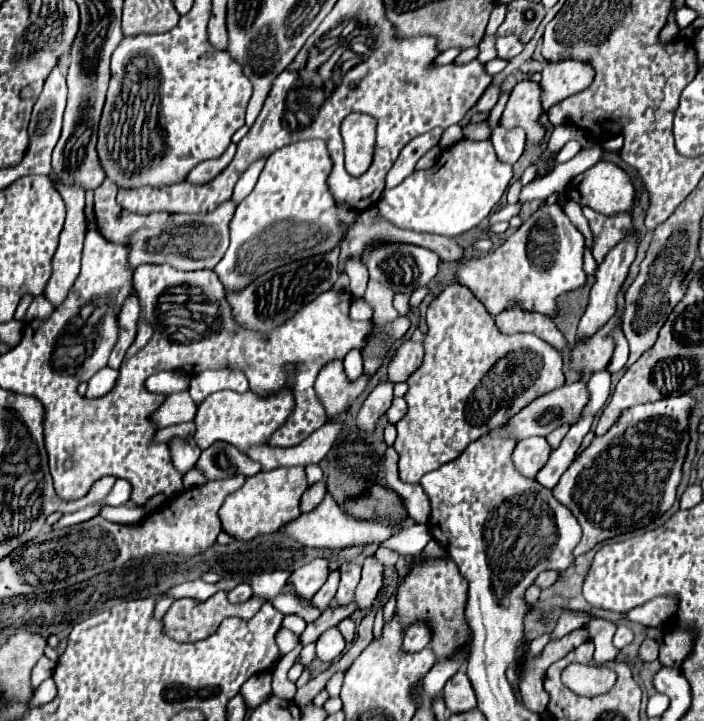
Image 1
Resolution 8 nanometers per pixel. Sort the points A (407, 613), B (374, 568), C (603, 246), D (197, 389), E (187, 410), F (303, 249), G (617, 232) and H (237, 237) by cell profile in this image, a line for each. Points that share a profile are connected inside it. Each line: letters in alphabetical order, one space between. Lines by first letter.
A
B
C G
D
E
F H

